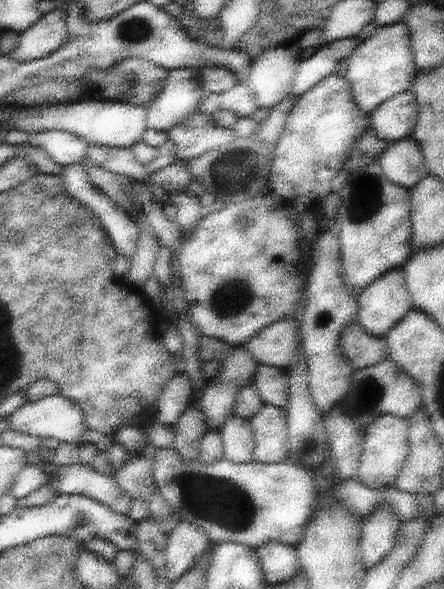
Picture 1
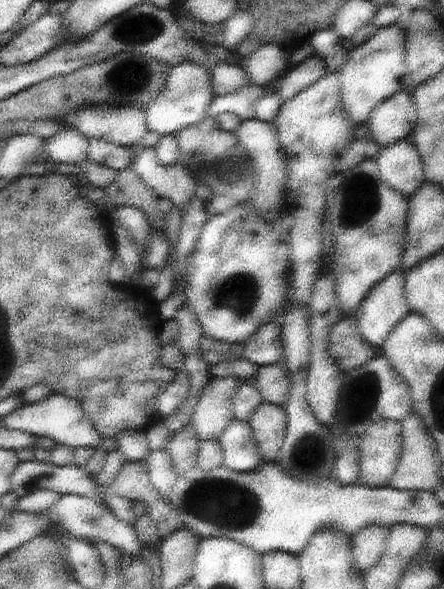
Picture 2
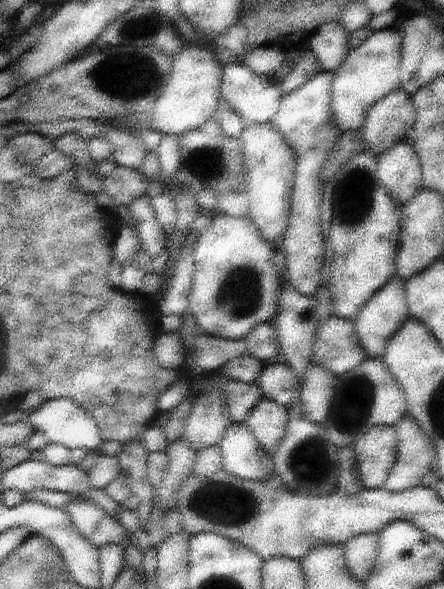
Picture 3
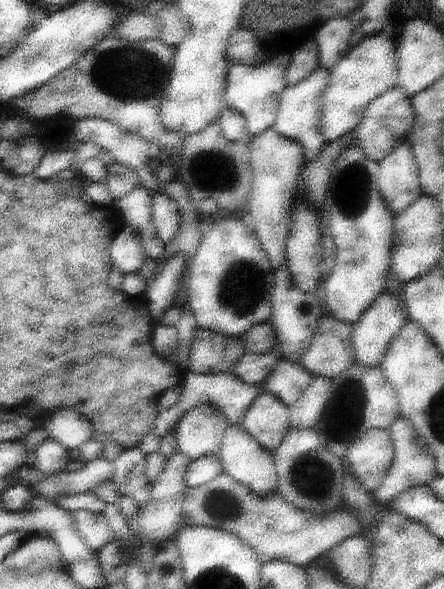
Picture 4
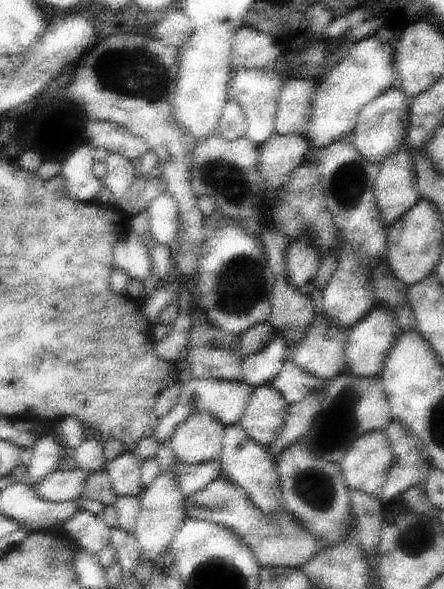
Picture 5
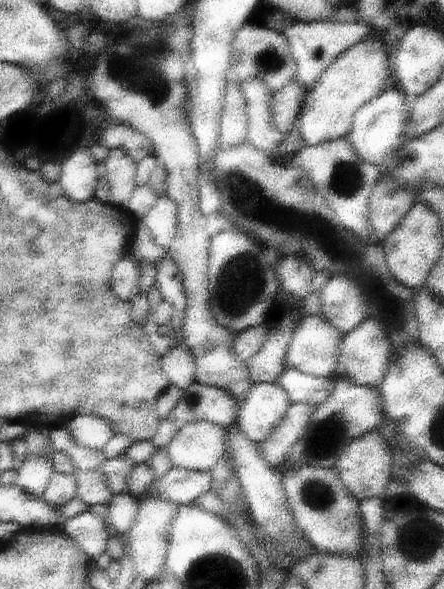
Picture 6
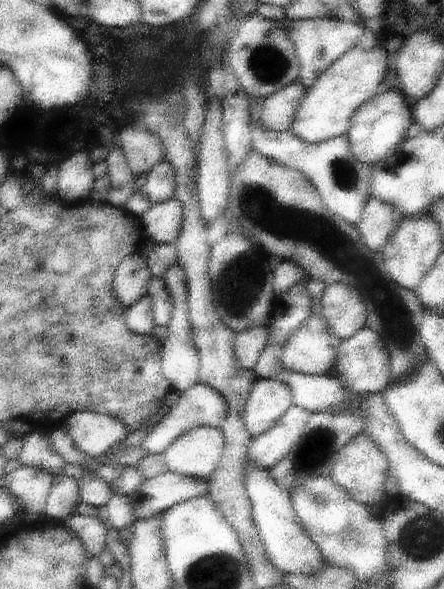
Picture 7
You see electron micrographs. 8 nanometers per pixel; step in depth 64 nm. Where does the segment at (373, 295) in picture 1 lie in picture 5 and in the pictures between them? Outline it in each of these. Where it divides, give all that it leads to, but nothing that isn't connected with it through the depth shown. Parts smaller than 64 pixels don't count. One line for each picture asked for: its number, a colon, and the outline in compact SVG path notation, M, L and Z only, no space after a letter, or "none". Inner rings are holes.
2: M393 272L391 276L387 276L387 280L383 280L383 284L377 284L373 288L373 292L367 296L367 300L357 310L355 318L359 322L363 340L369 342L371 346L383 348L387 338L391 336L391 332L395 332L395 328L399 328L399 324L411 314L413 314L413 308L411 308L409 296L407 296L407 274L405 272Z
3: M397 276L389 280L389 284L381 288L381 292L377 292L377 296L373 296L373 300L363 306L363 312L359 314L359 318L355 318L357 338L361 342L361 348L367 352L369 360L385 358L391 338L403 328L403 324L407 324L407 320L411 320L411 308L407 302L407 286L405 286L405 280Z
4: M383 294L375 304L367 310L367 314L361 316L361 320L355 324L355 336L353 336L353 352L355 352L355 364L357 366L383 366L383 360L387 360L387 352L391 348L391 342L403 332L407 322L411 320L411 314L407 310L405 298L397 294Z
5: M377 304L369 316L365 316L359 324L353 326L351 338L345 344L345 362L347 370L351 370L359 378L379 378L387 366L391 350L399 340L399 324L391 308Z

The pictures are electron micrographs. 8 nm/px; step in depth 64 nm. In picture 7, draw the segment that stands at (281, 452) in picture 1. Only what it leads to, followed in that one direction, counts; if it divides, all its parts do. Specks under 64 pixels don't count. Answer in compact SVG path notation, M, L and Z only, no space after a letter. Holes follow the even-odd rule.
M257 378L251 398L245 406L243 418L251 438L271 432L287 412L295 406L295 398L289 384L281 384L275 378Z

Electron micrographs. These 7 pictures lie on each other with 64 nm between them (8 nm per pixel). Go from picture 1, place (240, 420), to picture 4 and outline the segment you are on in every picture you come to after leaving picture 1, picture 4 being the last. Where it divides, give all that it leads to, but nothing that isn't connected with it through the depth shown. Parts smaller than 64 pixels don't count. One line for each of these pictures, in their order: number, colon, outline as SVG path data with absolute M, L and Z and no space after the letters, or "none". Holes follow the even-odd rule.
2: M233 420L233 424L221 436L221 444L225 452L225 466L235 472L253 472L265 464L259 454L253 428L247 422Z
3: M233 424L223 438L223 472L241 480L265 482L275 476L275 458L263 450L247 424Z
4: M229 426L223 434L223 448L219 450L219 456L223 458L223 470L233 480L241 482L249 490L257 492L259 496L273 496L279 494L279 474L275 466L273 452L265 450L247 430L245 426Z

